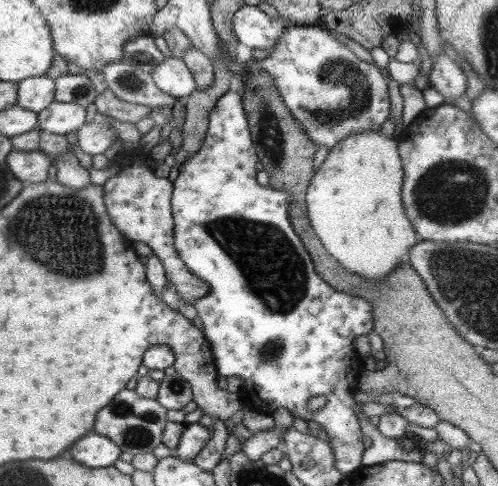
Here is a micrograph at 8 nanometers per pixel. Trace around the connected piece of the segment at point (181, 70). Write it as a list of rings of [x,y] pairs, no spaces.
[[[168,57],[151,72],[156,86],[174,98],[188,97],[195,90],[195,80],[183,59]]]

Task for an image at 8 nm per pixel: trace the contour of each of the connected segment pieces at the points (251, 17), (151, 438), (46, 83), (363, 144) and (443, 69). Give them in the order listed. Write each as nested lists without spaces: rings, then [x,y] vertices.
[[[244,5],[234,15],[234,34],[239,42],[256,50],[274,48],[280,34],[286,32],[290,21],[279,15],[278,22],[258,9],[256,5]]]
[[[134,389],[120,390],[116,398],[102,408],[96,416],[96,434],[108,437],[115,442],[121,452],[126,452],[136,456],[136,454],[152,453],[153,450],[162,444],[164,428],[167,423],[166,408],[157,400],[142,398]]]
[[[33,76],[18,83],[16,104],[39,113],[55,101],[55,80],[44,76]]]
[[[380,128],[378,130],[362,130],[362,132],[354,132],[350,136],[346,136],[344,140],[340,140],[334,148],[330,148],[330,152],[327,154],[326,159],[320,165],[320,167],[314,172],[312,180],[309,180],[309,186],[306,192],[306,208],[308,216],[311,220],[311,225],[315,230],[318,238],[321,240],[324,248],[350,272],[350,274],[358,274],[362,278],[368,278],[368,280],[382,280],[386,278],[400,262],[403,262],[408,257],[410,248],[416,244],[421,238],[412,227],[412,223],[408,220],[406,209],[404,209],[404,203],[402,203],[402,186],[403,186],[403,164],[400,158],[399,144],[396,142],[395,137],[387,137]]]
[[[444,51],[433,59],[429,80],[430,86],[440,92],[450,105],[452,100],[458,100],[458,96],[462,96],[468,88],[468,78],[464,71]]]

